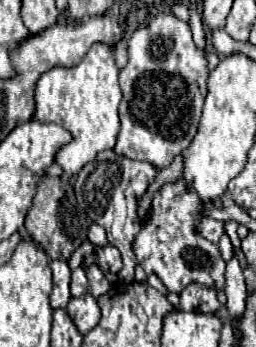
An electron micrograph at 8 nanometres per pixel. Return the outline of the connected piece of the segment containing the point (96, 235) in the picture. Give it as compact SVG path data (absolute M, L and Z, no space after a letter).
M91 225L89 227L89 241L97 247L105 247L109 241L107 241L107 235L103 233L103 227L101 225Z

